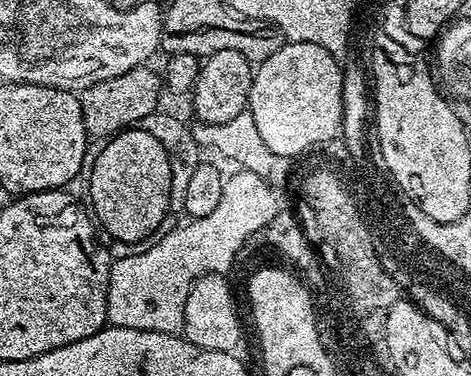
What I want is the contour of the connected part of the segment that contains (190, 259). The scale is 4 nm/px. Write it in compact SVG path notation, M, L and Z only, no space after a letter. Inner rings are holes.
M239 169L233 172L224 180L222 201L218 201L214 213L188 219L185 227L165 230L148 245L153 247L133 250L136 251L133 255L124 255L113 262L108 278L108 323L111 326L153 331L165 336L183 332L186 297L194 281L203 275L228 273L246 239L264 227L258 216L269 217L272 202L278 198L278 191L268 184L265 176Z

